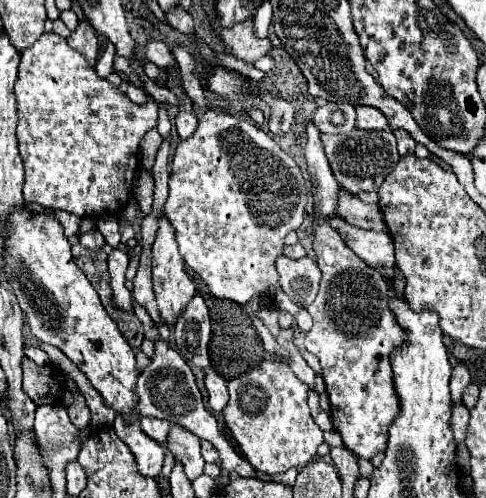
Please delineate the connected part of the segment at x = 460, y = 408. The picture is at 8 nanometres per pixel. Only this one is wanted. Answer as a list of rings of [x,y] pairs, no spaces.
[[[463,403],[453,405],[451,429],[455,433],[455,441],[457,443],[465,443],[465,439],[467,439],[467,427],[469,427],[469,409]]]

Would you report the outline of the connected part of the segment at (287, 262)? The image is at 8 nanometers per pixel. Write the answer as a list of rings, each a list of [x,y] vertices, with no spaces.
[[[285,255],[277,257],[277,273],[283,291],[291,297],[291,301],[299,307],[311,305],[319,291],[321,269],[313,257],[291,259]]]

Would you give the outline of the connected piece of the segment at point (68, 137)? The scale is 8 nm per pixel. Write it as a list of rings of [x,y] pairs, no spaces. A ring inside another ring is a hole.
[[[45,31],[21,53],[15,99],[19,117],[15,135],[25,165],[23,195],[29,205],[37,203],[49,209],[63,209],[87,219],[115,215],[127,205],[139,171],[139,141],[151,127],[157,125],[159,103],[151,95],[147,95],[145,105],[133,103],[119,87],[99,77],[95,67],[91,67],[79,51],[71,49],[65,37]]]

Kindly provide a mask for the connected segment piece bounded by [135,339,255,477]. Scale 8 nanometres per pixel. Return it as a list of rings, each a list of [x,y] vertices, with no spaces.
[[[163,339],[155,341],[155,355],[153,355],[149,367],[139,375],[135,393],[137,393],[135,409],[139,415],[149,415],[149,417],[157,417],[157,419],[165,419],[165,421],[181,425],[183,429],[195,433],[199,439],[205,439],[217,447],[217,451],[221,453],[221,467],[223,469],[237,471],[241,477],[255,475],[255,469],[251,467],[251,463],[235,451],[235,447],[229,443],[229,439],[219,431],[217,419],[205,409],[203,395],[195,383],[195,375],[193,375],[191,367]]]

